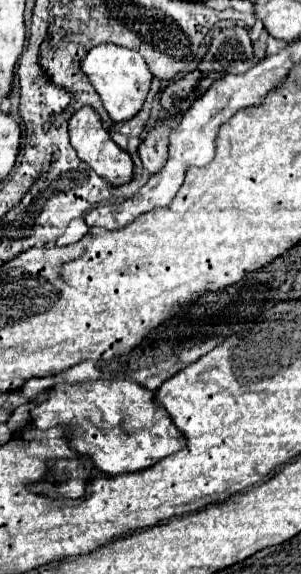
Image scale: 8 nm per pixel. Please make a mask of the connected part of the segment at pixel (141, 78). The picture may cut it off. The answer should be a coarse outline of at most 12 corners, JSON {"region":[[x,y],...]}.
{"region":[[93,46],[81,60],[113,122],[141,110],[153,78],[137,50]]}

